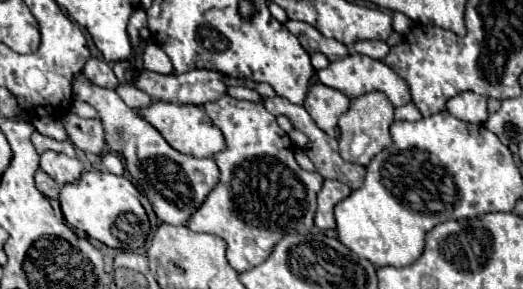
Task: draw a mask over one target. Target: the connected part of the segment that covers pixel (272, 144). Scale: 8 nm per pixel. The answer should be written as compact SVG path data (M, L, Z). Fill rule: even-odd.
M230 95L220 101L202 105L208 119L222 131L226 149L214 155L214 161L230 161L230 175L222 173L218 185L206 201L188 219L188 227L200 233L212 233L226 241L228 263L238 271L248 271L268 259L274 245L284 233L306 235L314 227L316 193L322 187L322 177L316 171L304 171L294 163L292 143L278 127L276 117L260 103L238 101ZM286 211L286 227L284 227Z

